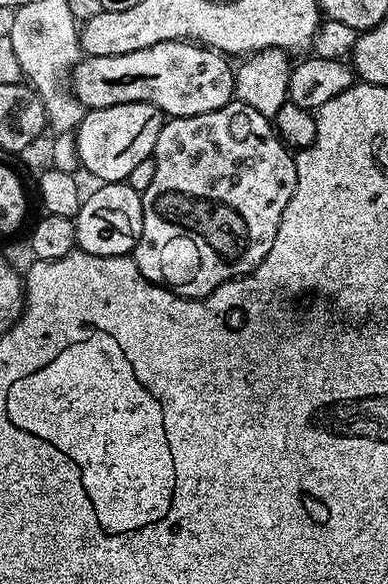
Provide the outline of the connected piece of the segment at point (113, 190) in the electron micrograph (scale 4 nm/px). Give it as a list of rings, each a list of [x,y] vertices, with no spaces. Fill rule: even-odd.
[[[126,181],[108,182],[84,197],[82,206],[73,221],[75,244],[84,254],[93,256],[130,255],[134,251],[143,227],[143,200],[140,191]]]

